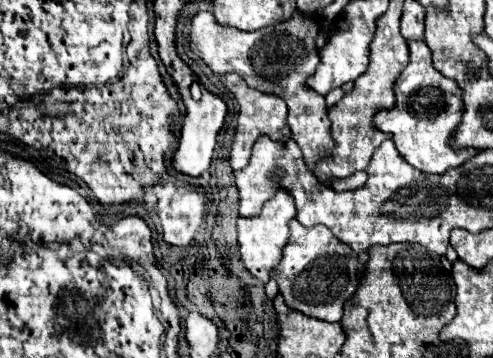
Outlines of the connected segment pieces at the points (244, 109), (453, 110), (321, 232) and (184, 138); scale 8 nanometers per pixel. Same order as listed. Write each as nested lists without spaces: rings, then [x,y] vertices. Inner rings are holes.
[[[234,72],[224,74],[222,76],[222,84],[232,92],[232,96],[236,98],[236,102],[240,106],[240,110],[238,110],[238,122],[236,122],[236,132],[234,132],[234,140],[232,140],[232,148],[230,148],[230,166],[232,166],[234,172],[238,172],[238,170],[242,170],[248,164],[252,146],[254,146],[254,142],[256,142],[258,136],[266,134],[272,140],[284,140],[284,138],[290,136],[290,128],[286,124],[288,110],[286,110],[284,100],[280,100],[280,96],[268,96],[268,94],[256,92],[254,88],[250,88]]]
[[[406,40],[410,50],[410,62],[398,76],[394,84],[396,102],[392,108],[382,108],[374,116],[374,128],[392,134],[398,154],[414,168],[432,174],[444,174],[448,168],[458,168],[466,160],[470,160],[476,150],[458,150],[454,152],[448,146],[448,138],[456,132],[456,124],[460,124],[462,116],[462,92],[458,84],[440,76],[436,68],[432,68],[430,48],[422,40]]]
[[[296,218],[288,222],[290,228],[290,238],[288,244],[282,250],[282,260],[274,268],[272,278],[278,282],[280,294],[284,296],[284,302],[292,308],[298,310],[310,318],[326,320],[326,322],[340,322],[342,312],[344,312],[344,302],[352,298],[356,292],[354,288],[358,286],[358,276],[348,276],[348,272],[342,272],[342,276],[332,276],[330,280],[342,280],[342,284],[328,284],[322,282],[328,272],[316,270],[312,266],[312,260],[318,260],[322,254],[326,254],[326,244],[328,244],[328,228],[316,226],[316,228],[304,228]],[[346,274],[346,278],[344,278]]]
[[[202,88],[202,100],[198,100],[196,104],[186,104],[184,100],[184,108],[186,108],[186,116],[182,120],[182,128],[180,128],[180,140],[178,140],[178,148],[176,152],[172,154],[172,168],[180,174],[186,174],[186,176],[202,176],[208,166],[210,166],[210,160],[212,160],[212,152],[214,152],[214,146],[216,146],[216,136],[224,124],[224,118],[226,118],[226,104],[210,94],[208,90]]]

